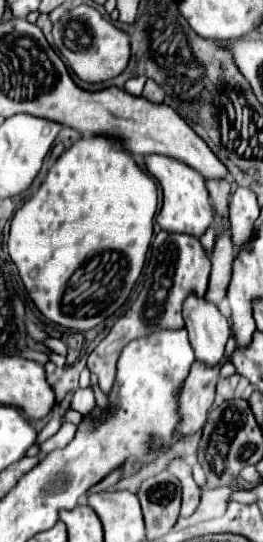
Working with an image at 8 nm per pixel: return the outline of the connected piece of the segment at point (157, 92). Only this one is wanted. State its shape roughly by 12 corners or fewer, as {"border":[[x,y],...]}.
{"border":[[151,79],[141,95],[151,103],[163,103],[163,89]]}

